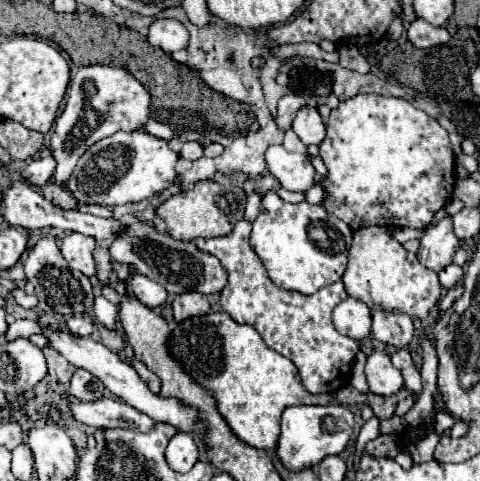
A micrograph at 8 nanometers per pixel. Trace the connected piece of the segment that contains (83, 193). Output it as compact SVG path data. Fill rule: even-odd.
M118 131L98 143L94 143L78 161L66 187L80 205L104 205L116 207L124 203L136 203L152 197L158 191L168 189L176 181L174 165L178 161L164 139L152 137L144 131Z

